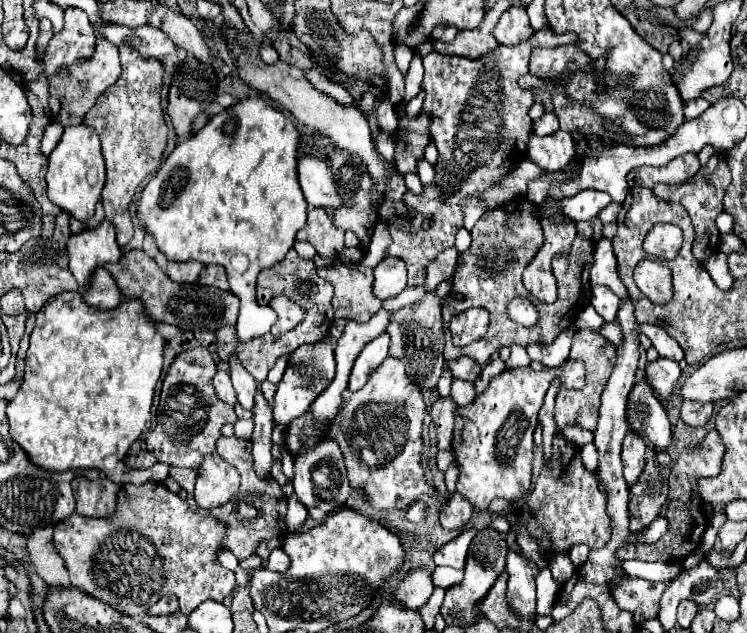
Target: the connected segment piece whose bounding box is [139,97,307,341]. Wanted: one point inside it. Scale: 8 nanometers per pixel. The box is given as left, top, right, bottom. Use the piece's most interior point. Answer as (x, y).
(230, 192)

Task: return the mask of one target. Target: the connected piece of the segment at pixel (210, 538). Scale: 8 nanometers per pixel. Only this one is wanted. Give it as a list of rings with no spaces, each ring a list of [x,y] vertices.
[[[149,481],[139,487],[129,483],[123,485],[119,491],[117,509],[107,519],[91,519],[73,513],[65,521],[59,521],[53,525],[53,545],[65,561],[71,585],[81,587],[103,603],[109,603],[115,607],[115,611],[129,617],[141,617],[163,595],[175,595],[181,603],[181,613],[191,615],[199,603],[207,599],[223,601],[237,587],[235,575],[221,567],[221,563],[215,559],[215,551],[225,539],[225,531],[227,527],[215,517],[193,513],[187,507],[187,501],[181,501],[167,487]]]

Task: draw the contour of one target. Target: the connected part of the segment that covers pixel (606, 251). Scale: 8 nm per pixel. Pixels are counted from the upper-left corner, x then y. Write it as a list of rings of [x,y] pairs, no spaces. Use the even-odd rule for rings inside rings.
[[[601,239],[595,247],[595,263],[591,269],[591,285],[607,285],[621,301],[627,297],[627,289],[617,277],[617,261],[609,239]]]

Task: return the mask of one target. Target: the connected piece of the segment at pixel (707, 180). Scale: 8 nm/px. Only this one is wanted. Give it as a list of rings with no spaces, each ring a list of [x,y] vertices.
[[[713,155],[709,159],[709,163],[705,167],[701,167],[701,171],[697,173],[697,177],[693,177],[691,181],[679,183],[679,185],[657,183],[653,187],[655,197],[659,197],[663,201],[679,201],[687,209],[687,213],[689,213],[689,217],[693,221],[693,227],[695,227],[693,255],[697,259],[701,259],[701,261],[719,251],[719,247],[717,247],[719,245],[719,231],[715,227],[715,217],[723,211],[723,195],[725,195],[725,189],[727,189],[729,183],[731,183],[729,167],[725,165],[723,159],[719,159],[719,155]]]

